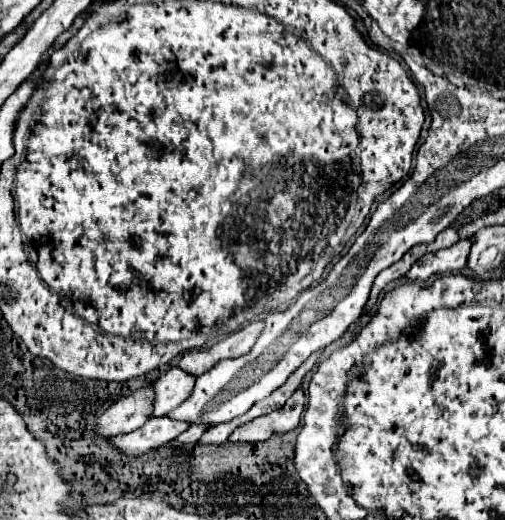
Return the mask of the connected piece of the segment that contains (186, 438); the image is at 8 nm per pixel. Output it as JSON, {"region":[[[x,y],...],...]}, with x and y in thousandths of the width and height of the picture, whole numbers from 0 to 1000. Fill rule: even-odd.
{"region":[[[378,817],[366,833],[358,833],[350,844],[354,848],[362,848],[362,852],[382,852],[382,848],[394,848],[398,844],[398,837],[406,833],[406,829],[414,829],[422,817]]]}

